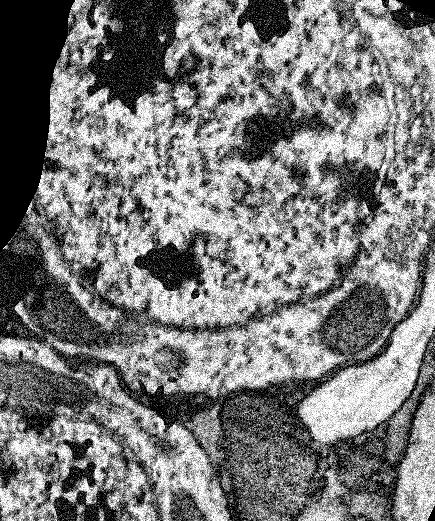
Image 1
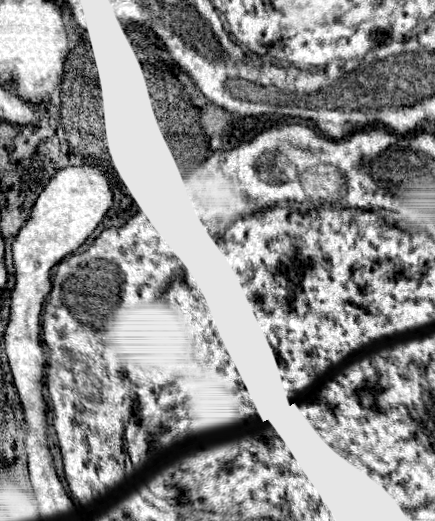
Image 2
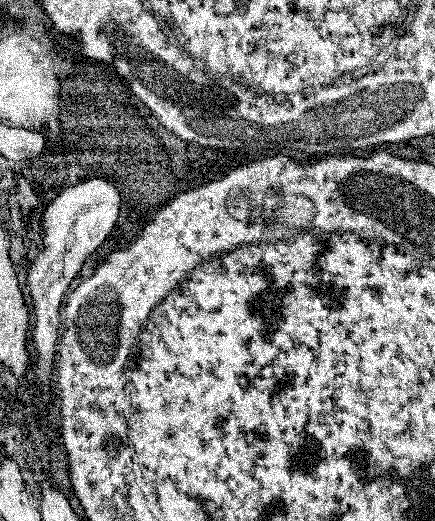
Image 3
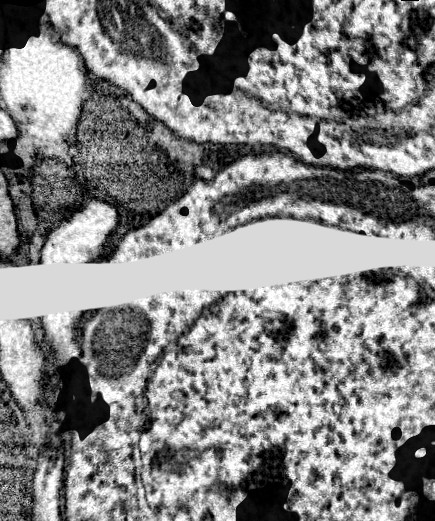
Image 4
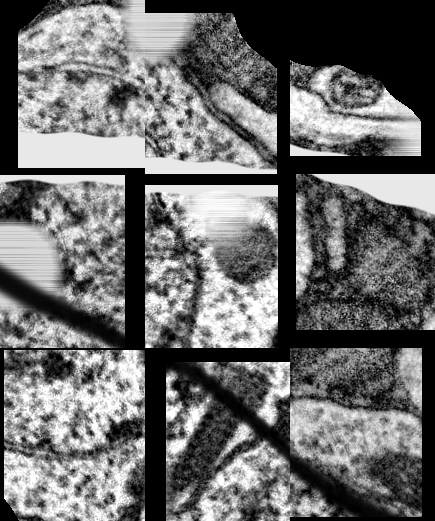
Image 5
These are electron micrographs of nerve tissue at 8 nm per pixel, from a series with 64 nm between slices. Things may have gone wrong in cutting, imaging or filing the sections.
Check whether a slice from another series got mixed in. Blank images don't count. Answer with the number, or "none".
none

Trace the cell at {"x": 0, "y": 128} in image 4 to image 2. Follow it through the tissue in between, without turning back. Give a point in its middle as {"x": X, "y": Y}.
{"x": 18, "y": 111}

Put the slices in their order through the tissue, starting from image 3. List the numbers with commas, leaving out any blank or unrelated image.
3, 2, 1, 4, 5

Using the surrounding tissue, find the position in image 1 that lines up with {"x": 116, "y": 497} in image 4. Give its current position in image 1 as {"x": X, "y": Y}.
{"x": 407, "y": 167}

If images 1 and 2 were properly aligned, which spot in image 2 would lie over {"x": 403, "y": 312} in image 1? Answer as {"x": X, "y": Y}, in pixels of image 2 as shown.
{"x": 47, "y": 303}

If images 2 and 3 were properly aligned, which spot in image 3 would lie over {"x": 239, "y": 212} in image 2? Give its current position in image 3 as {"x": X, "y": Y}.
{"x": 210, "y": 248}

